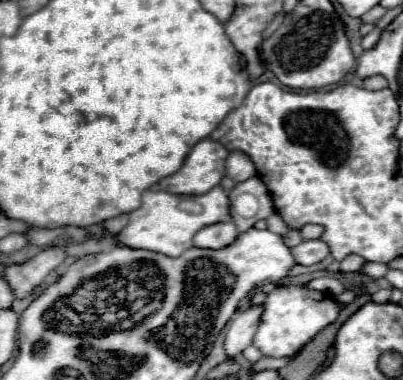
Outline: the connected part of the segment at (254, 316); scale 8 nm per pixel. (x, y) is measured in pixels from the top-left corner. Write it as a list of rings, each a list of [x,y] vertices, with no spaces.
[[[250,305],[248,309],[240,311],[232,319],[230,329],[226,333],[226,341],[224,341],[224,349],[228,355],[238,355],[242,353],[242,349],[252,345],[262,313],[264,313],[264,305]]]

